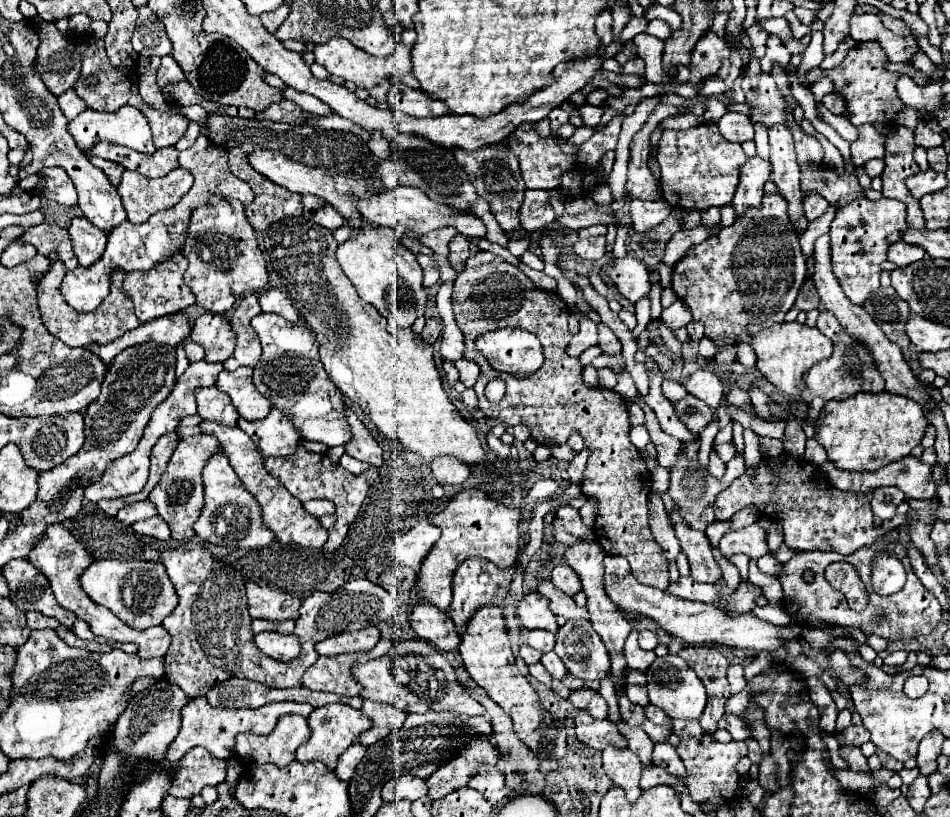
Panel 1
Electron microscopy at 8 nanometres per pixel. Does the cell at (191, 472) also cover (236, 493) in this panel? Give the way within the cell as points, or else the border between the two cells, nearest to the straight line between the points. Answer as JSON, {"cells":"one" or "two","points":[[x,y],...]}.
{"cells":"two","points":[[194,539],[193,525],[199,518],[202,506],[204,505],[202,470],[209,457],[212,457],[213,453],[216,453],[220,448]]}

